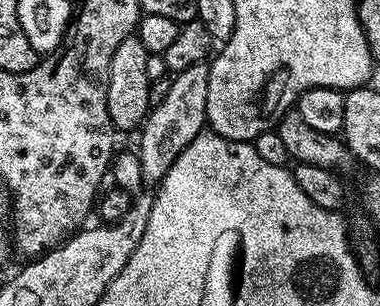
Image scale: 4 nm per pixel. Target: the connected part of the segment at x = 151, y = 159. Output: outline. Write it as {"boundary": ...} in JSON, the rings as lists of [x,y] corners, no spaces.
{"boundary":[[[203,63],[194,67],[188,67],[188,71],[180,71],[170,77],[172,88],[168,91],[159,105],[153,106],[147,113],[145,121],[140,126],[140,134],[142,138],[138,141],[136,152],[140,159],[140,167],[142,168],[143,182],[153,183],[161,182],[162,178],[172,167],[172,163],[184,151],[184,147],[188,147],[192,143],[192,139],[196,139],[196,135],[200,135],[207,128],[206,119],[206,100],[208,99],[208,75],[210,74],[209,64]]]}

